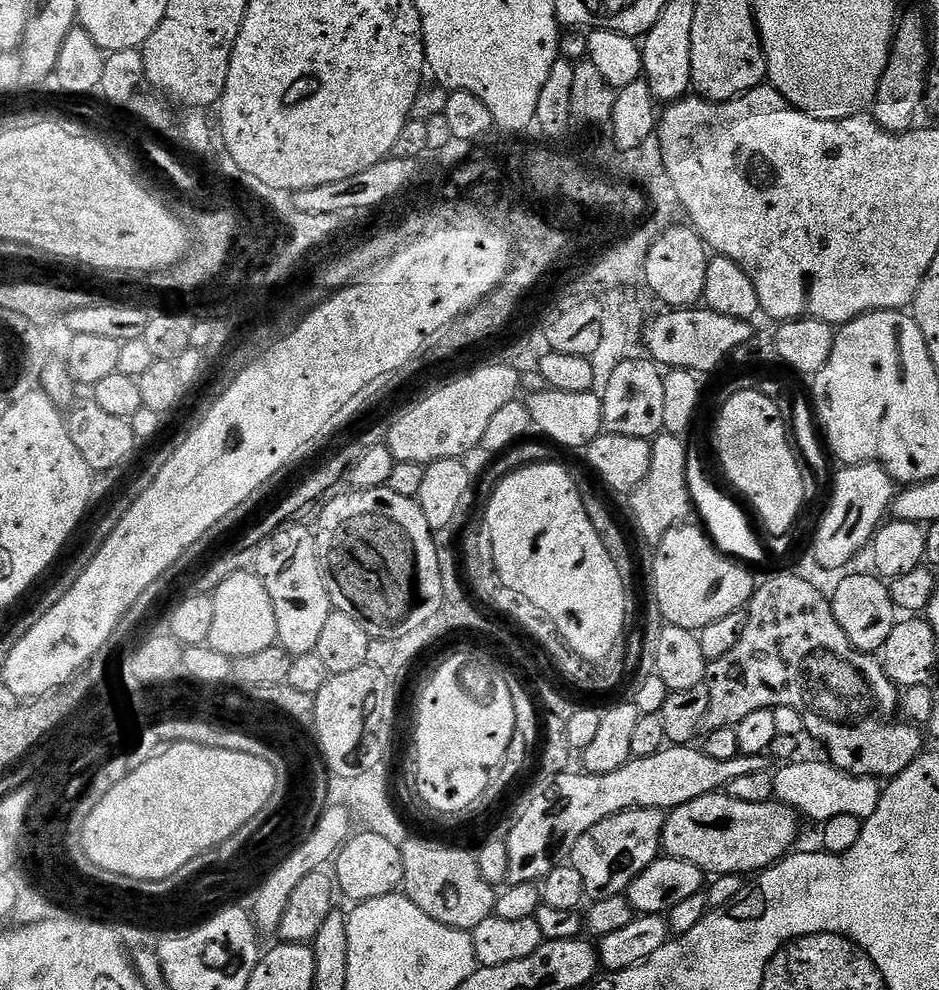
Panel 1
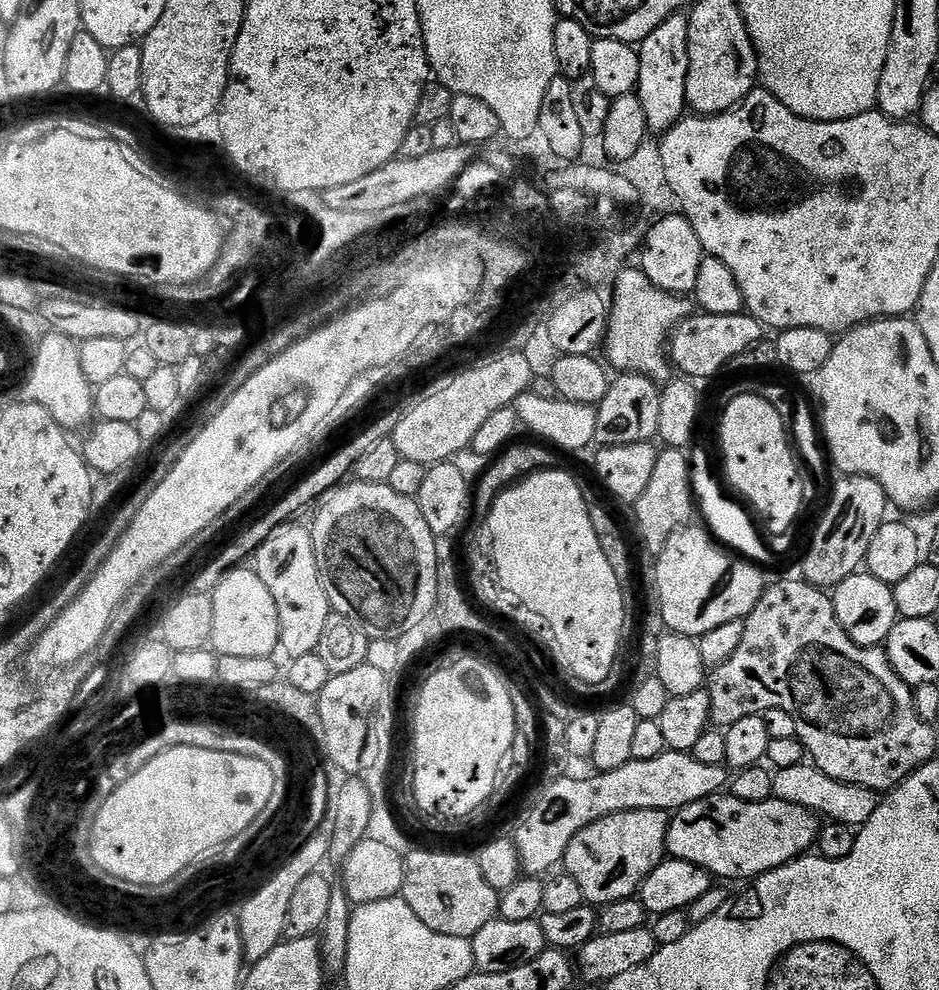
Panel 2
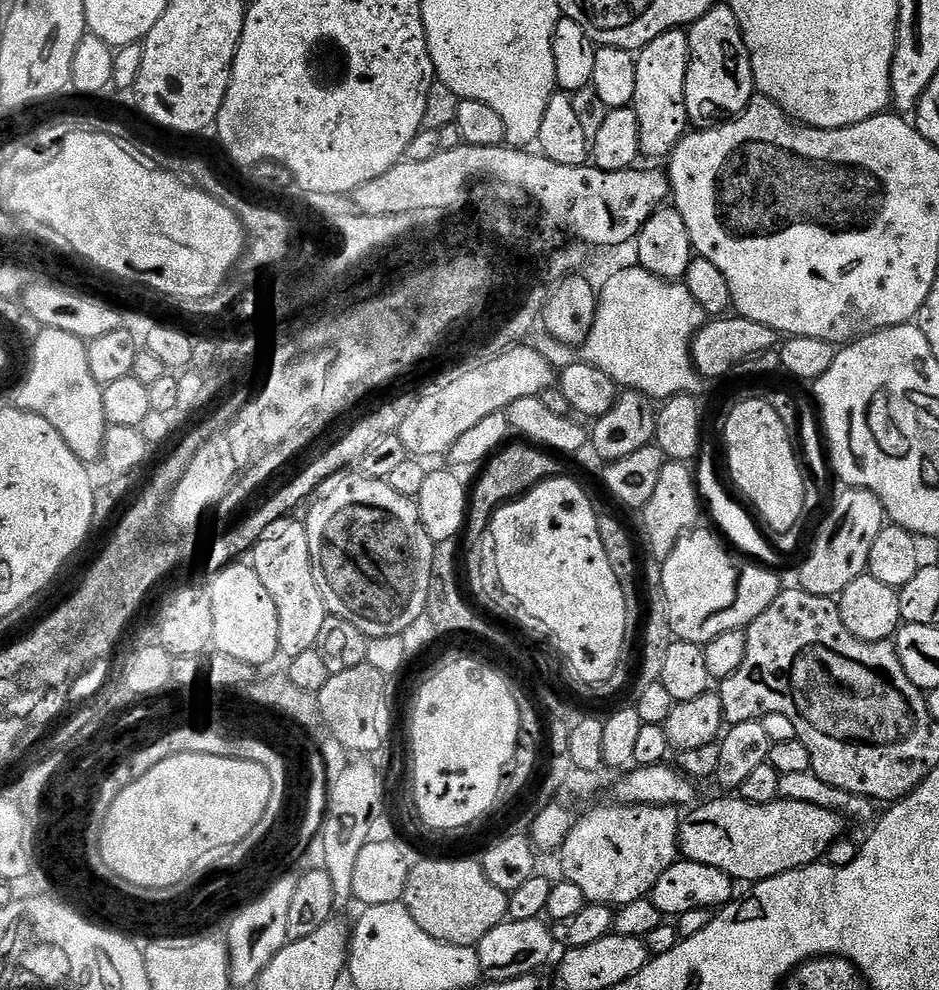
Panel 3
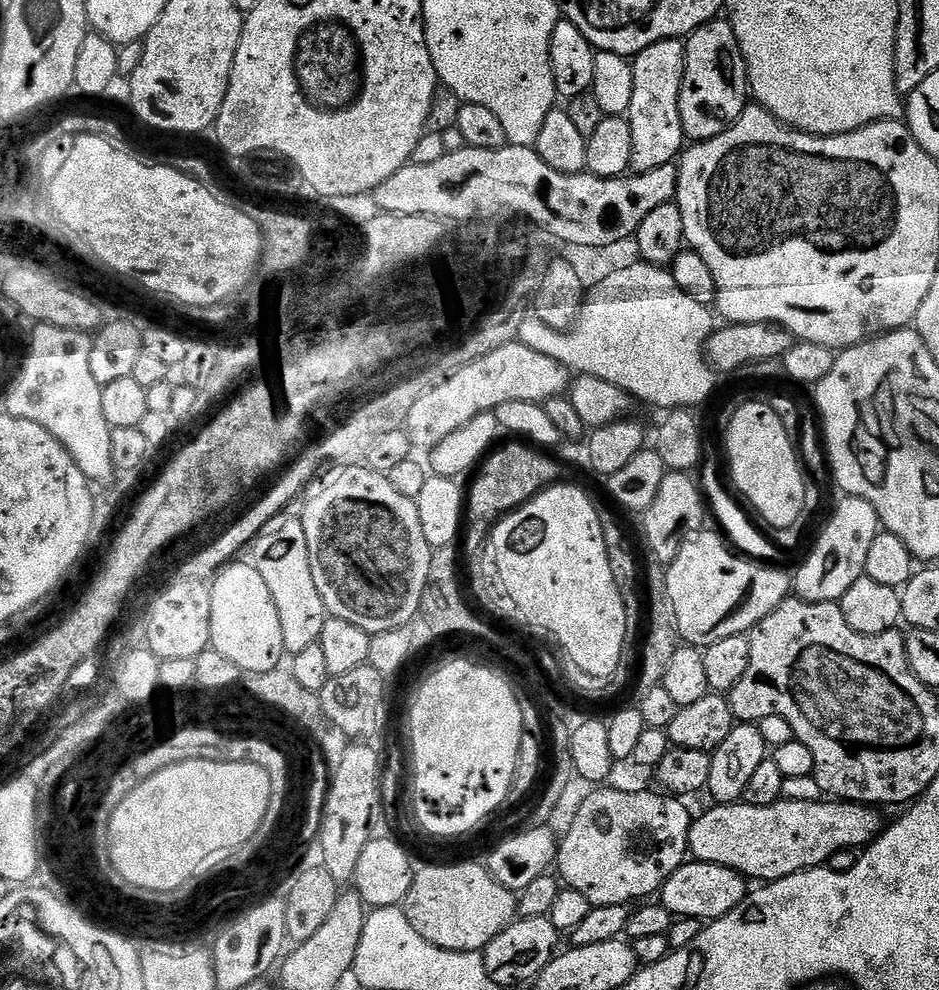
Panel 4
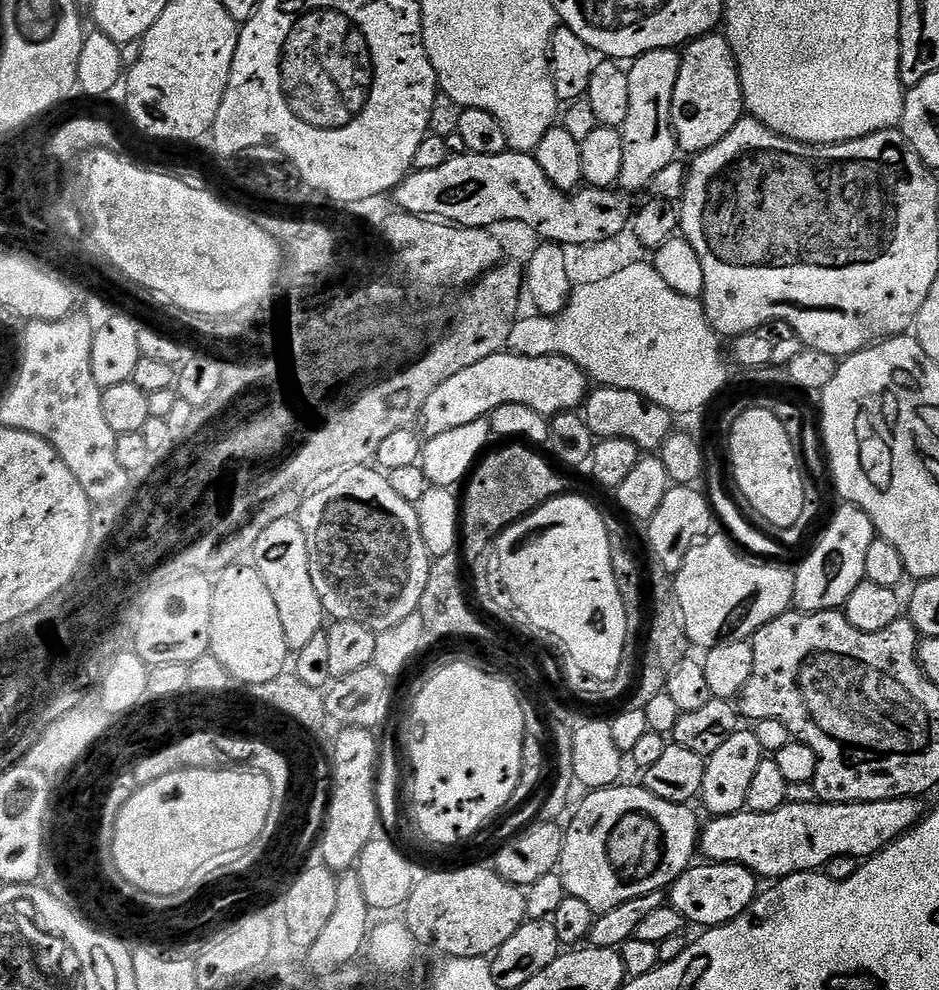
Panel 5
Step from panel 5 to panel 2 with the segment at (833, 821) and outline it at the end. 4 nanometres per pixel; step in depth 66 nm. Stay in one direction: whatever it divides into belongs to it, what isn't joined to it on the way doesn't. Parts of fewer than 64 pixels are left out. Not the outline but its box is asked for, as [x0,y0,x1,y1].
[667,794,822,881]

